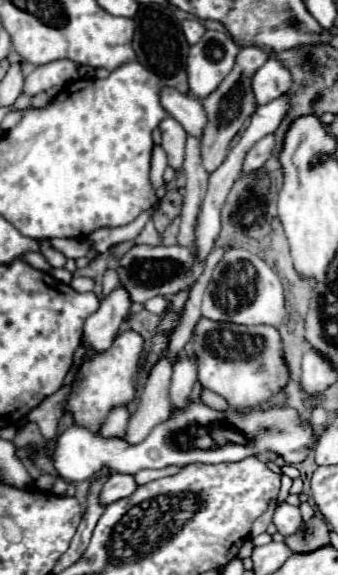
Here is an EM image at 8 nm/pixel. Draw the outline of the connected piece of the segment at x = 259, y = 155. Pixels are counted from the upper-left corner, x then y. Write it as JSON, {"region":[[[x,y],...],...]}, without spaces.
{"region":[[[267,134],[249,150],[243,170],[255,170],[255,166],[263,166],[273,156],[273,148],[275,148],[275,136]]]}

